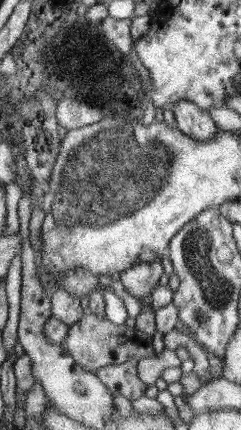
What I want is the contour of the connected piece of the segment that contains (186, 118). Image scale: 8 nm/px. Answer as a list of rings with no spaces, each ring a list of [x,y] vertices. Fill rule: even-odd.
[[[190,101],[174,103],[173,111],[180,131],[192,139],[211,140],[220,131],[212,120],[209,111],[198,108]]]

